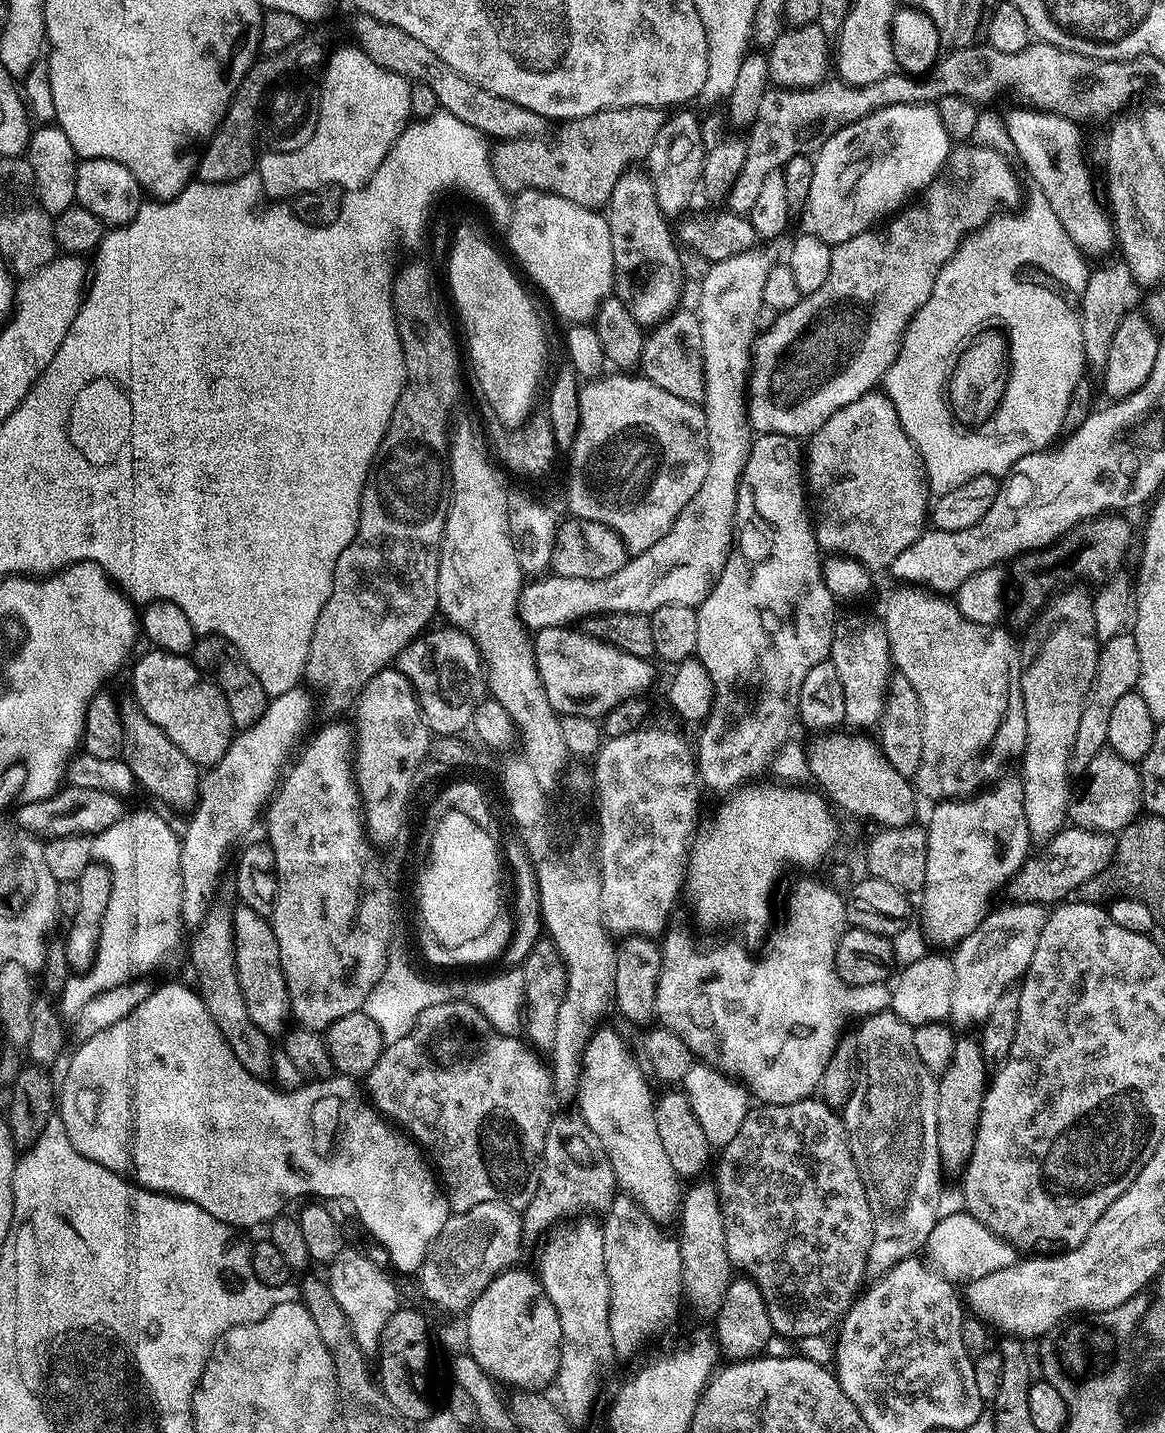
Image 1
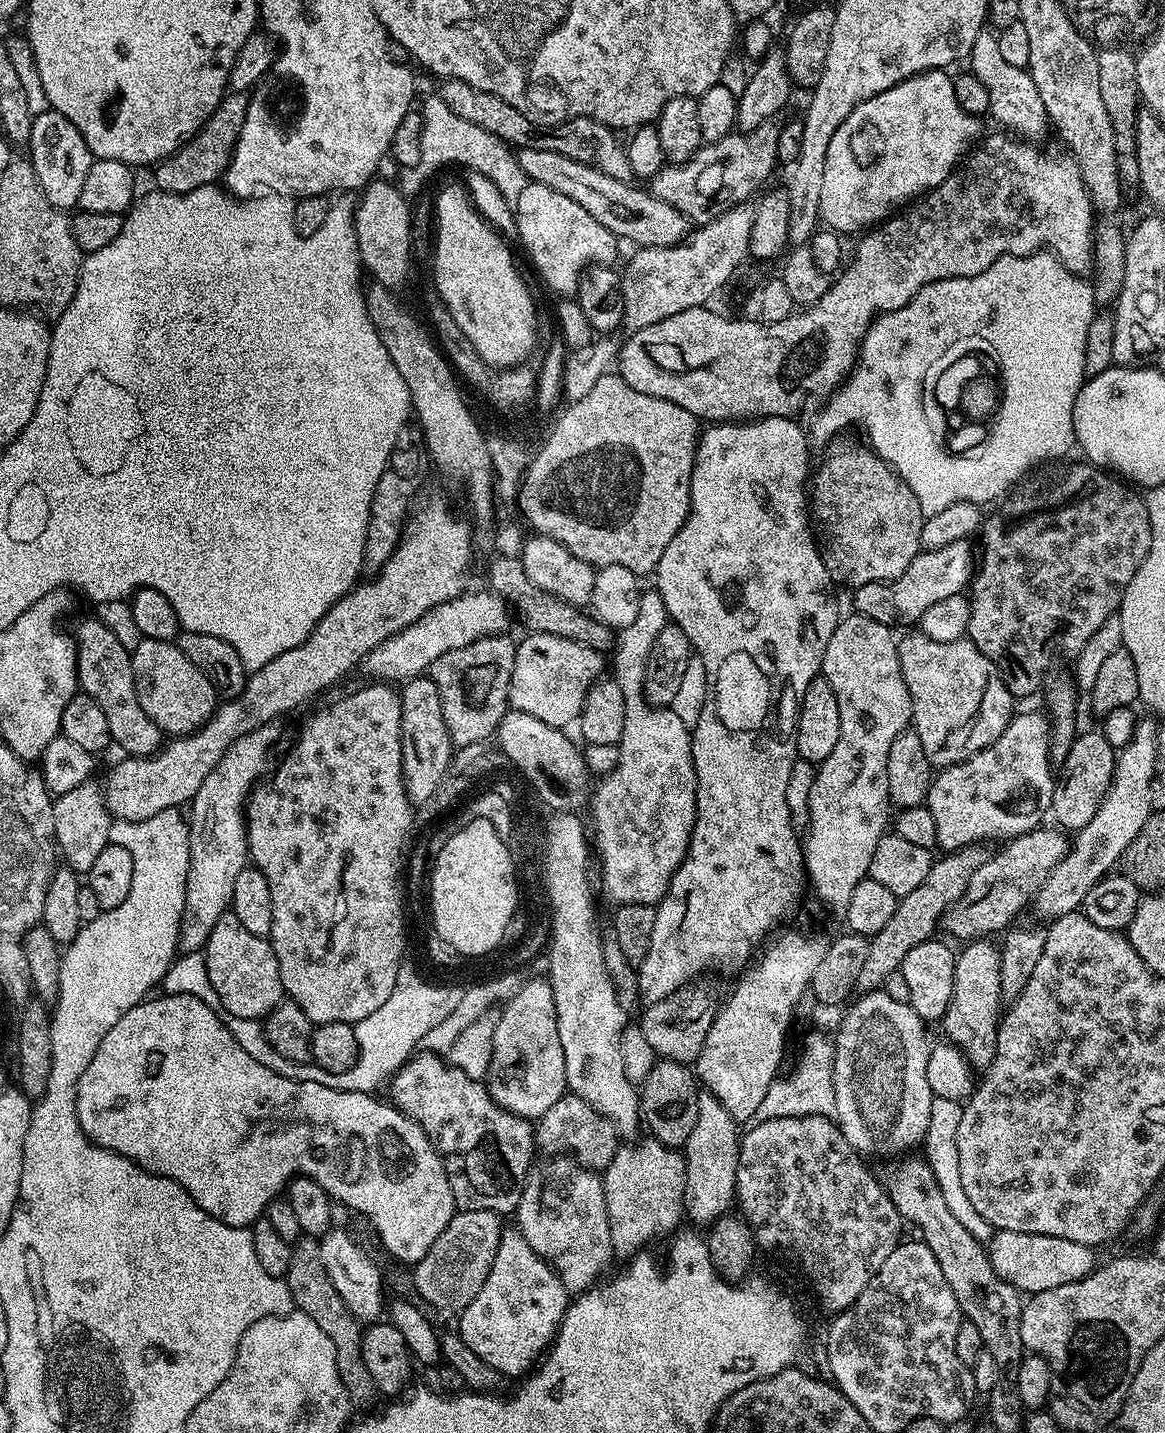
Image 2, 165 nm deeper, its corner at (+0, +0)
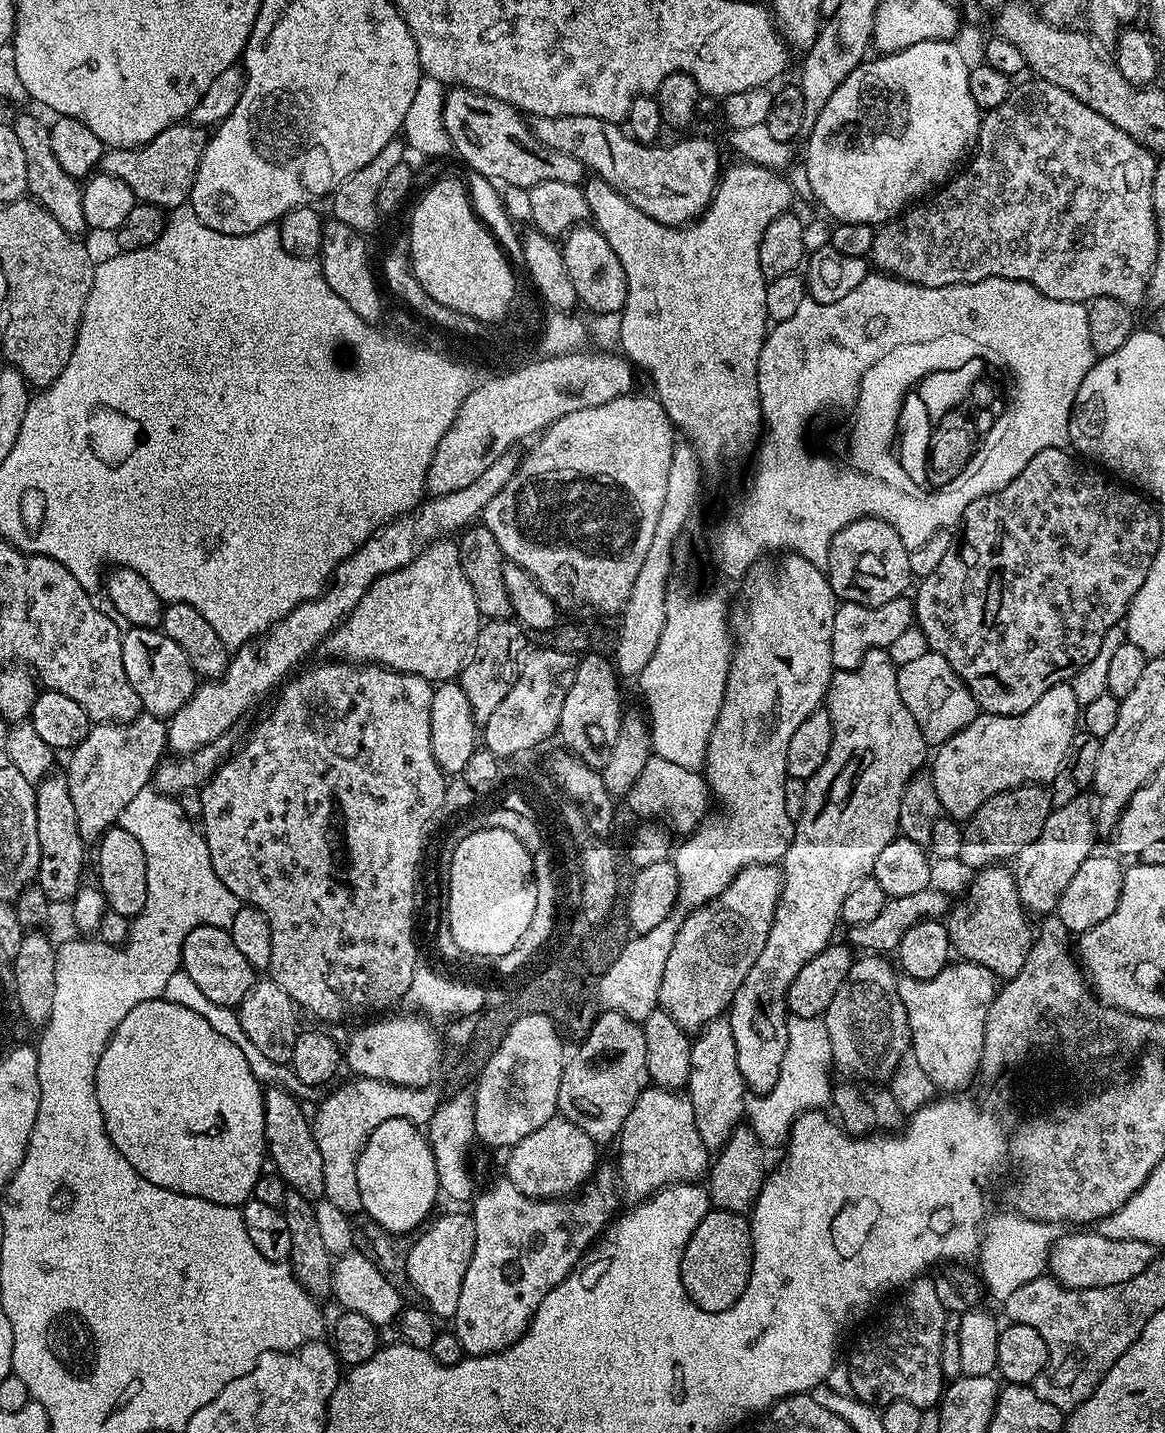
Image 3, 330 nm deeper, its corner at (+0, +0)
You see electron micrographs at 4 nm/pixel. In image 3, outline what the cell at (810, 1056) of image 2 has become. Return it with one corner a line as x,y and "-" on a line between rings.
789,1015
786,1054
782,1054
778,1082
774,1082
768,1092
753,1095
746,1104
746,1124
752,1128
765,1149
779,1149
787,1141
792,1124
803,1112
823,1109
831,1101
834,1087
831,1072
834,1072
834,1065
830,1030
826,1030
823,1019
819,1016
798,1018

